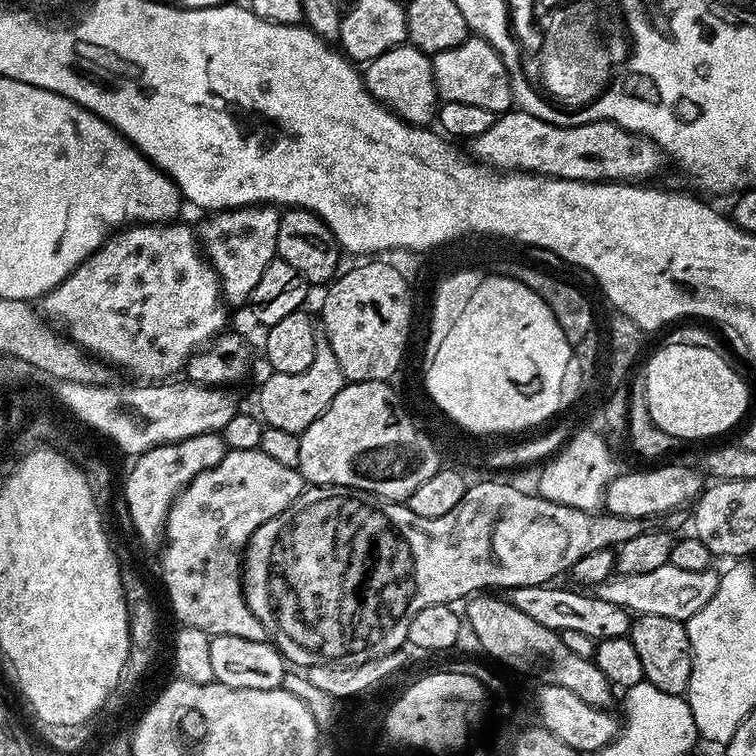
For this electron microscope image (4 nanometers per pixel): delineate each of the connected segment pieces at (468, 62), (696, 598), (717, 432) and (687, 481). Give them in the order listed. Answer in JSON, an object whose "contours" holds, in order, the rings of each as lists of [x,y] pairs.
{"contours":[[[[469,35],[468,39],[458,46],[435,53],[431,62],[436,94],[441,101],[466,102],[470,106],[482,106],[482,110],[497,114],[503,114],[513,107],[513,73],[506,70],[498,50],[494,50],[494,46],[490,46],[490,42],[486,42],[482,37]]],[[[673,564],[658,566],[658,570],[650,570],[650,574],[613,575],[611,578],[595,585],[594,595],[606,602],[614,602],[614,606],[627,608],[629,613],[642,616],[661,616],[687,622],[710,598],[714,598],[714,590],[718,590],[721,573],[711,567],[706,570],[678,570]]],[[[668,344],[658,349],[642,375],[651,418],[680,442],[720,436],[730,431],[748,408],[743,378],[714,349],[700,344]]],[[[668,464],[665,468],[648,468],[645,472],[621,471],[608,483],[608,489],[604,491],[603,507],[613,516],[622,518],[634,518],[635,520],[647,521],[648,516],[667,517],[668,513],[683,509],[683,504],[691,505],[699,497],[702,491],[702,476],[695,467],[687,468],[684,464]]]]}

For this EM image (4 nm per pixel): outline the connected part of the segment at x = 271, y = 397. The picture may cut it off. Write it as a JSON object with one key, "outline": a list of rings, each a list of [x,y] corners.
{"outline":[[[323,334],[316,337],[316,349],[314,350],[314,362],[310,362],[310,367],[302,370],[302,374],[282,374],[281,372],[272,372],[264,380],[264,385],[260,388],[260,409],[258,415],[267,427],[277,428],[278,430],[290,430],[290,434],[299,436],[334,402],[334,398],[344,389],[344,375],[342,366],[338,366],[338,358],[334,358],[334,350],[330,350],[328,340]]]}

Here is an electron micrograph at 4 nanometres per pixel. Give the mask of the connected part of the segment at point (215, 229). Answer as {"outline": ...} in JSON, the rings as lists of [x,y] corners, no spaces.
{"outline":[[[253,206],[225,208],[205,217],[198,227],[198,243],[220,279],[220,295],[225,305],[247,305],[254,286],[258,286],[258,278],[262,278],[262,270],[276,256],[280,212],[272,206]]]}

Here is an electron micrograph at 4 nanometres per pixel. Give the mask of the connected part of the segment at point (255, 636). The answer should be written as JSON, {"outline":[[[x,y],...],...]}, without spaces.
{"outline":[[[255,448],[254,450],[230,450],[224,455],[222,462],[218,462],[218,464],[210,470],[198,474],[180,491],[180,493],[178,493],[178,495],[176,495],[176,501],[170,506],[168,517],[164,523],[162,551],[159,555],[161,554],[160,572],[164,575],[164,588],[168,591],[168,600],[172,603],[172,612],[180,619],[179,623],[183,625],[183,627],[197,628],[198,630],[208,633],[211,637],[218,635],[233,635],[258,643],[262,643],[269,639],[268,631],[262,626],[262,622],[258,622],[258,618],[250,610],[250,606],[244,597],[242,557],[244,555],[244,549],[248,547],[248,539],[252,537],[254,530],[258,530],[258,526],[262,526],[270,518],[282,514],[282,510],[286,510],[286,506],[293,504],[297,498],[304,493],[305,487],[306,481],[297,469],[291,468],[290,466],[281,466],[280,463],[274,462],[274,458],[268,457],[266,453],[260,451],[259,448]]]}

